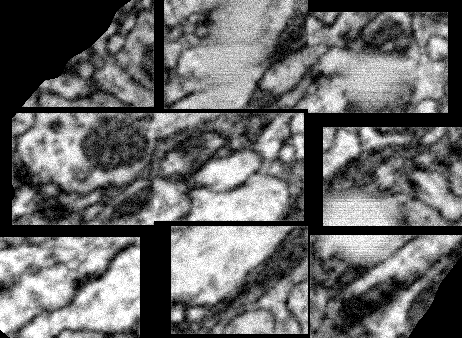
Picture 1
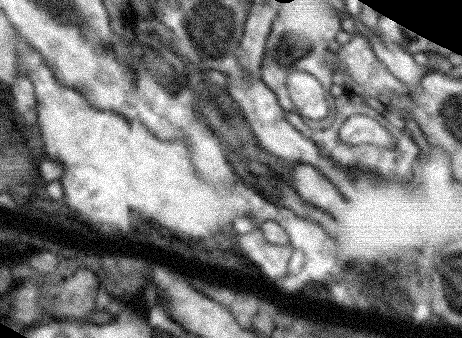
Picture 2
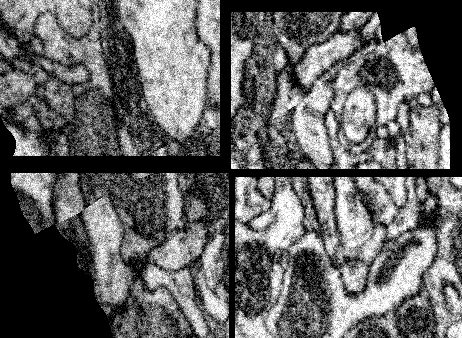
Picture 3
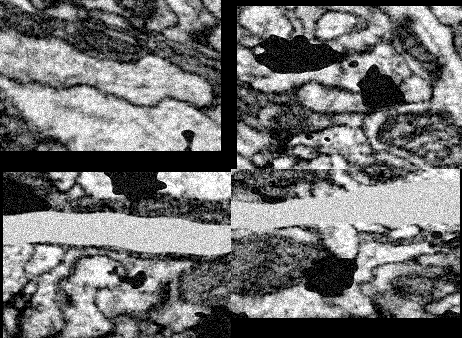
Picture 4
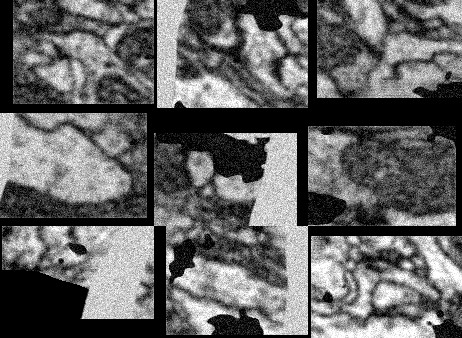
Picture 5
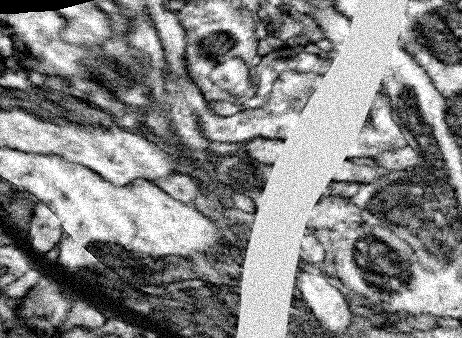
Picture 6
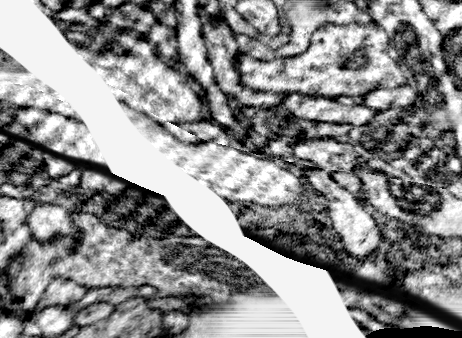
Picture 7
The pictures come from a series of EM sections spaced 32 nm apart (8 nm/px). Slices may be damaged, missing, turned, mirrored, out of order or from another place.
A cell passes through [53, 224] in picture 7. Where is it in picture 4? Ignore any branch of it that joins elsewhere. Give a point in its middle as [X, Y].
[46, 256]

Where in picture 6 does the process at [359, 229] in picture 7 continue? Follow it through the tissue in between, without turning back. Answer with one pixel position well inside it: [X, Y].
[329, 305]

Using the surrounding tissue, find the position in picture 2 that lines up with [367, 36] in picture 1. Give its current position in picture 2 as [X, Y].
[390, 285]

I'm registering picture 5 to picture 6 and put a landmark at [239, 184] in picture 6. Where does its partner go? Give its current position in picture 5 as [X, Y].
[45, 28]

